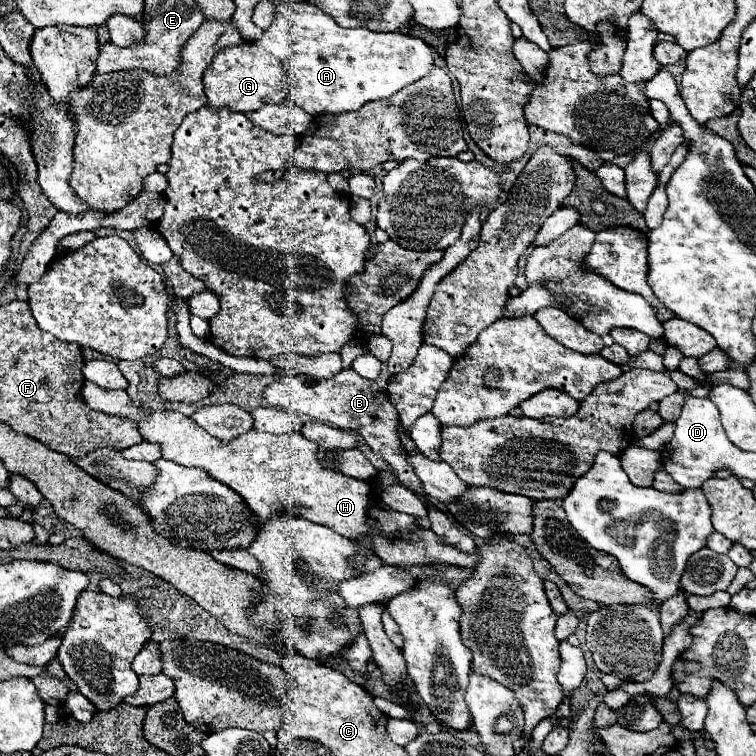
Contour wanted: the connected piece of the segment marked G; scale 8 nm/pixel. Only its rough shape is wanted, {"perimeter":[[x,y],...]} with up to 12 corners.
{"perimeter":[[256,42],[220,50],[208,104],[254,112],[286,100],[280,62]]}

